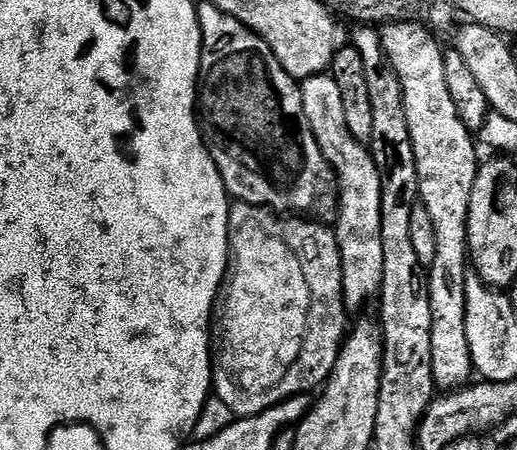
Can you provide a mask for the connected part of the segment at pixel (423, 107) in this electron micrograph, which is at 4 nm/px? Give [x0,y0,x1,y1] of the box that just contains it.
[381,19,480,391]

